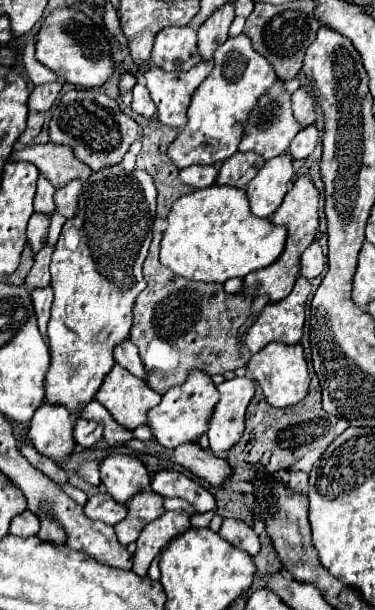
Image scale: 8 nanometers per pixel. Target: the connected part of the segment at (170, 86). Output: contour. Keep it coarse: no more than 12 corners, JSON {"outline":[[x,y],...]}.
{"outline":[[213,61],[189,71],[149,67],[147,89],[157,119],[187,125],[193,91],[211,73]]}

